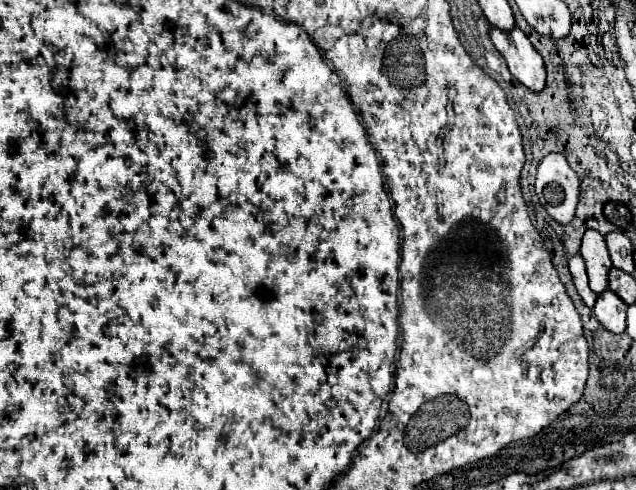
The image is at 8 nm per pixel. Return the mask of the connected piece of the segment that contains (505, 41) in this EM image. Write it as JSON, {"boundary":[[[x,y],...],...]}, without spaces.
{"boundary":[[[491,27],[491,41],[497,51],[505,57],[511,75],[531,89],[539,93],[545,89],[545,65],[537,49],[531,45],[527,35],[521,29],[513,29],[509,33]]]}

